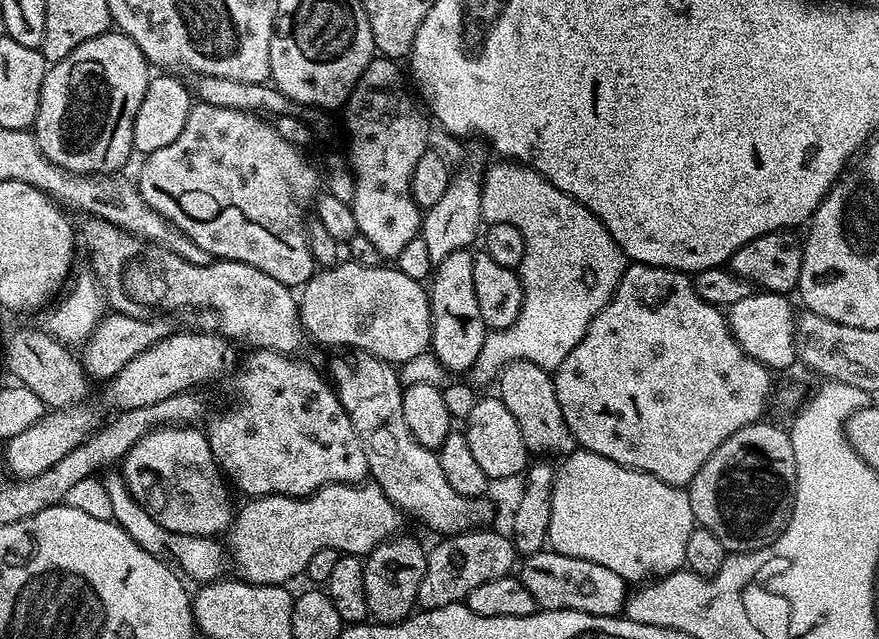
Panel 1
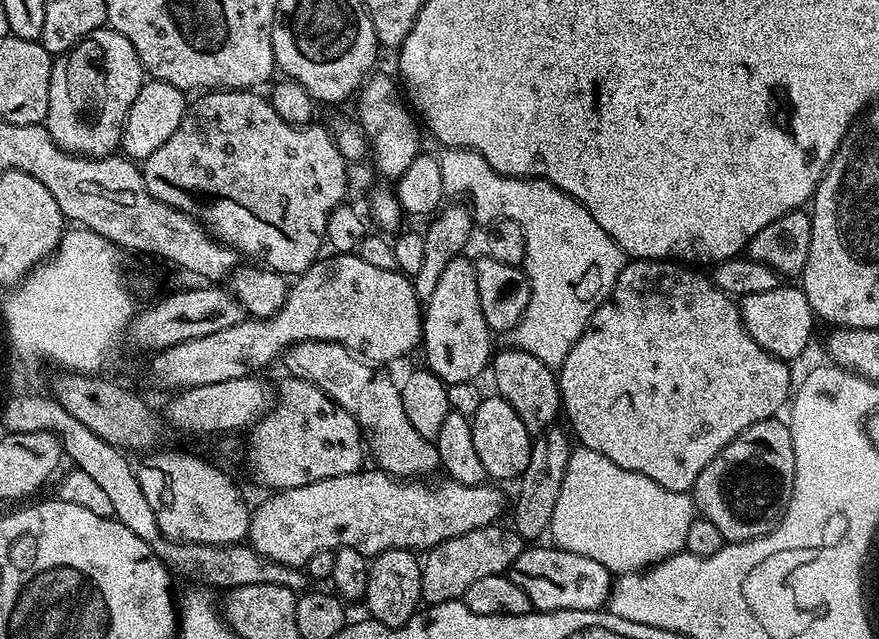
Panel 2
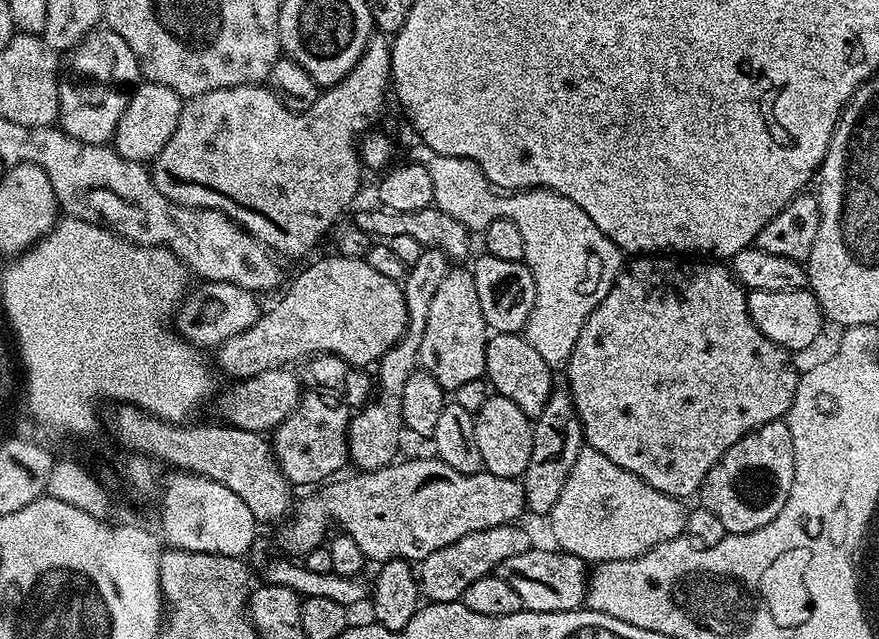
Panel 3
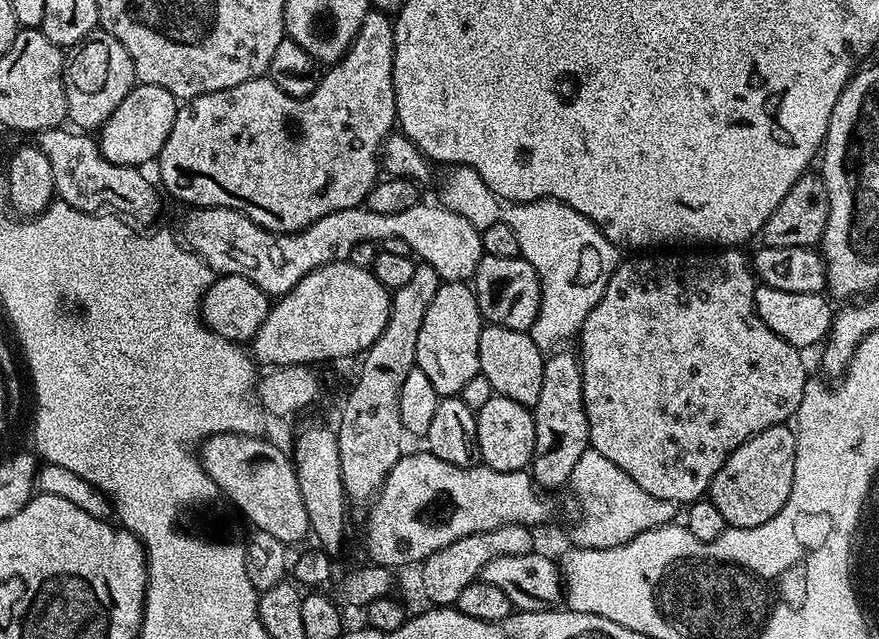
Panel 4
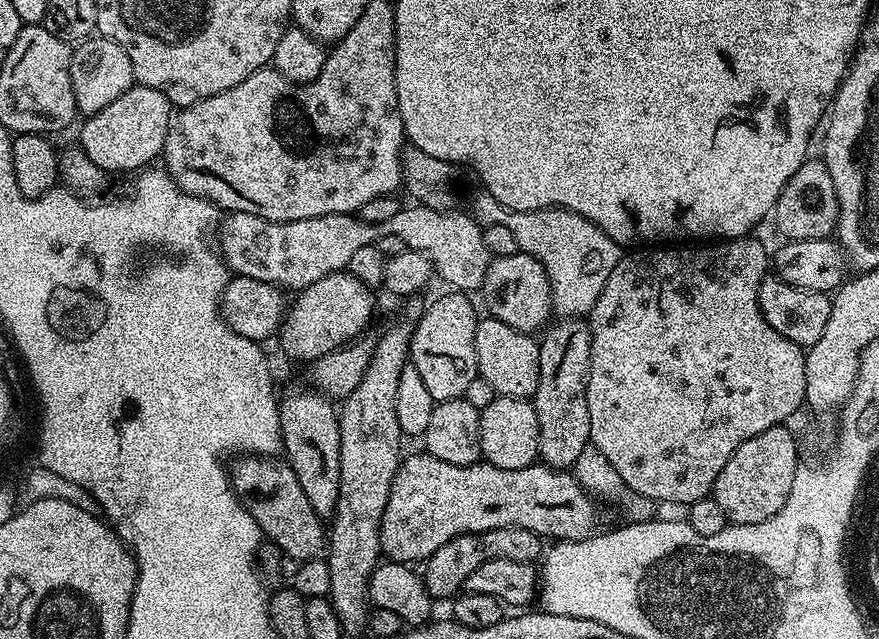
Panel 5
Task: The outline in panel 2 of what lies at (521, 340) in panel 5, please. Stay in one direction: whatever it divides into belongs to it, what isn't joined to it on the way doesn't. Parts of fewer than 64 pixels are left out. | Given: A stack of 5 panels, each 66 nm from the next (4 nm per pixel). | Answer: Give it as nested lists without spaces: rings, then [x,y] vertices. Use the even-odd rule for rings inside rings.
[[[505,346],[497,351],[490,361],[490,373],[496,379],[495,391],[522,418],[522,422],[528,427],[528,431],[539,434],[545,428],[553,427],[557,423],[556,415],[559,417],[562,412],[560,402],[560,382],[557,373],[547,368],[534,354],[526,354],[526,350]]]

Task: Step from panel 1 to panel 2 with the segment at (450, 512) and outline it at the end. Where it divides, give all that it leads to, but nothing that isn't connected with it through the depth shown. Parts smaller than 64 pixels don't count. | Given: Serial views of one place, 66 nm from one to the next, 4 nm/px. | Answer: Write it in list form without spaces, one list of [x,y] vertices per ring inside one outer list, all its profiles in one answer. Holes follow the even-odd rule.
[[[303,340],[292,344],[282,356],[282,364],[289,377],[294,380],[305,380],[323,390],[330,399],[340,407],[341,413],[353,416],[360,427],[367,451],[376,459],[375,467],[387,472],[395,478],[424,478],[427,472],[440,468],[438,450],[433,441],[422,438],[414,426],[410,426],[410,418],[406,418],[406,410],[402,406],[400,384],[387,376],[383,367],[377,366],[355,354],[346,346],[326,342],[325,340]]]

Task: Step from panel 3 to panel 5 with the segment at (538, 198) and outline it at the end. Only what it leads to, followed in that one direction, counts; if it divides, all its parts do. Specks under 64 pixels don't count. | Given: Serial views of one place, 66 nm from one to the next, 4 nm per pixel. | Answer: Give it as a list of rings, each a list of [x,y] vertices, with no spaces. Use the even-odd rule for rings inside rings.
[[[477,191],[474,216],[481,225],[501,224],[514,233],[521,252],[542,262],[550,278],[552,307],[560,318],[584,318],[591,312],[610,270],[620,261],[621,245],[615,244],[597,224],[591,224],[576,212],[565,208],[543,208],[533,212],[519,212],[502,206],[489,192]]]

